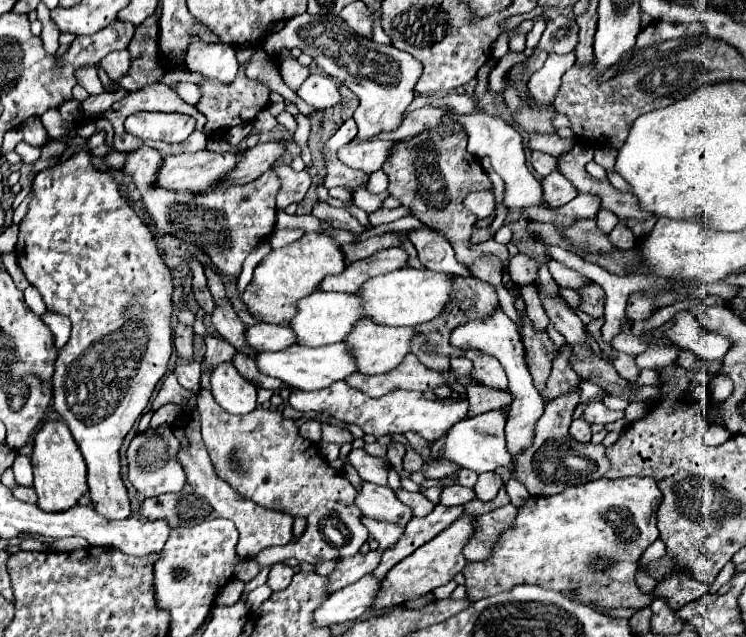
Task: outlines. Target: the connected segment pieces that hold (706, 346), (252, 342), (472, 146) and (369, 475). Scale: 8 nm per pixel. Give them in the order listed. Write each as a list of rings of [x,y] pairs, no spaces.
[[[682,310],[674,315],[674,319],[676,321],[670,329],[666,329],[666,335],[680,347],[692,351],[696,357],[704,361],[722,359],[730,349],[730,341],[726,337],[704,329],[692,313]]]
[[[256,323],[248,327],[246,341],[256,351],[280,351],[284,347],[296,345],[296,335],[292,335],[292,327],[288,325]]]
[[[480,111],[478,115],[468,115],[468,117],[460,117],[454,115],[464,129],[468,131],[468,151],[476,157],[488,157],[494,171],[504,179],[506,183],[506,205],[510,209],[520,209],[520,207],[546,207],[548,203],[544,203],[544,189],[540,185],[540,181],[528,171],[526,167],[526,157],[524,157],[524,149],[522,149],[522,137],[520,133],[508,125],[502,117],[494,117],[488,115],[484,111]]]
[[[352,449],[348,453],[348,463],[360,473],[360,477],[364,481],[370,481],[370,483],[376,483],[376,485],[388,485],[386,483],[388,473],[386,473],[384,461],[370,457],[368,453],[364,453],[364,449]]]

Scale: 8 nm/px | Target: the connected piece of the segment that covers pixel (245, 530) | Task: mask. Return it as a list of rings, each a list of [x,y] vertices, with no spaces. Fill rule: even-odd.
[[[194,411],[194,415],[190,417],[188,425],[186,425],[186,435],[190,439],[190,449],[180,449],[178,459],[186,471],[186,485],[180,493],[166,493],[166,495],[158,495],[152,499],[144,499],[140,513],[146,519],[168,519],[172,527],[192,527],[198,519],[214,519],[214,517],[226,517],[232,519],[240,531],[240,541],[238,541],[238,555],[240,559],[250,559],[254,557],[258,551],[262,551],[264,547],[272,547],[272,545],[286,545],[292,539],[292,523],[294,519],[286,513],[280,511],[270,511],[262,505],[256,505],[254,501],[248,501],[244,497],[240,497],[240,493],[236,493],[236,489],[232,489],[226,481],[222,481],[216,473],[214,473],[214,465],[206,453],[206,447],[202,443],[200,437],[200,419],[198,413]]]

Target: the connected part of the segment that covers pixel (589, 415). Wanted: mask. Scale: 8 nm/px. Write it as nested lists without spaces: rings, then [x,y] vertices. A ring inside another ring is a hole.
[[[598,401],[598,403],[592,403],[592,405],[586,407],[584,419],[586,419],[588,423],[608,425],[608,423],[614,423],[614,421],[618,421],[618,419],[624,419],[624,411],[610,411],[610,409],[606,409],[606,407]]]

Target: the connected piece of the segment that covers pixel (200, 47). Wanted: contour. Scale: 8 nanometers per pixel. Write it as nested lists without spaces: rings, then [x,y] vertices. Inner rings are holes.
[[[190,35],[190,45],[186,53],[186,67],[191,72],[202,73],[224,85],[230,85],[238,73],[236,51],[228,45],[216,43],[208,45],[200,41],[198,35]]]

